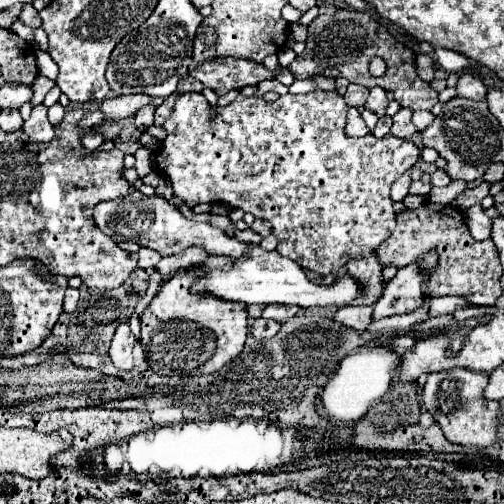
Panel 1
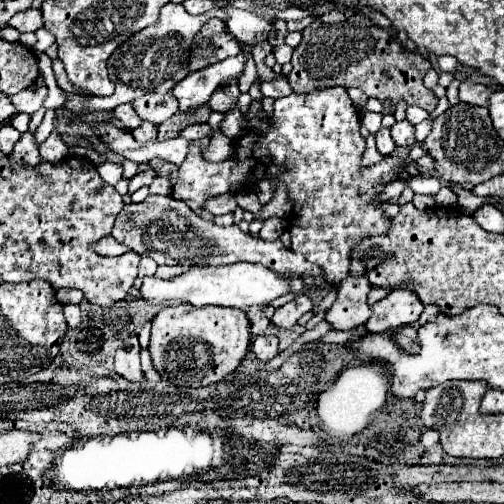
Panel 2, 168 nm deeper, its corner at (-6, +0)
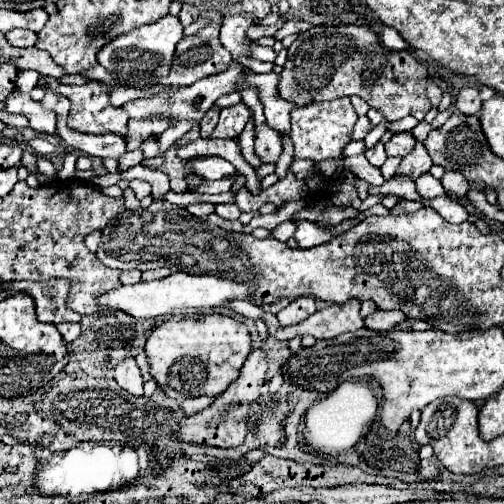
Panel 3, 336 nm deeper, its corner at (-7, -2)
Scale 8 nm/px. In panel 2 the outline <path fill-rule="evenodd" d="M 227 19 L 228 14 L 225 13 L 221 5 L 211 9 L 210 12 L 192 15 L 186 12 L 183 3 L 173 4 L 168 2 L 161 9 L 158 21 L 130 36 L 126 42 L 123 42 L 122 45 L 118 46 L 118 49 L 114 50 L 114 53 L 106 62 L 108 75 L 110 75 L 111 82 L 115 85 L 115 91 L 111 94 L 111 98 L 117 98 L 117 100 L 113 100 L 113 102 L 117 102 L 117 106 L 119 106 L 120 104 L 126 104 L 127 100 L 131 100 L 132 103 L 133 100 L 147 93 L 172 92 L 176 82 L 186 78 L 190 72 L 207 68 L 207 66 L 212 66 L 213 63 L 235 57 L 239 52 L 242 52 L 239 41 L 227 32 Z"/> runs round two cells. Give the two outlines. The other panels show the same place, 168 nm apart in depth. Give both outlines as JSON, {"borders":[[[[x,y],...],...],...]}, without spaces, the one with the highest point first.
{"borders":[[[[168,2],[163,6],[158,21],[130,36],[126,42],[114,50],[106,62],[108,75],[115,85],[111,98],[117,98],[117,100],[113,100],[113,102],[117,102],[117,106],[119,106],[126,104],[127,100],[131,100],[132,103],[133,100],[147,93],[172,92],[176,82],[183,80],[190,73],[188,70],[190,47],[195,34],[199,33],[201,26],[204,26],[207,20],[213,17],[226,21],[228,14],[221,5],[200,15],[188,14],[183,3]]],[[[213,17],[194,36],[188,70],[196,72],[213,63],[235,57],[239,52],[242,52],[239,41],[227,32],[226,21]]]]}

